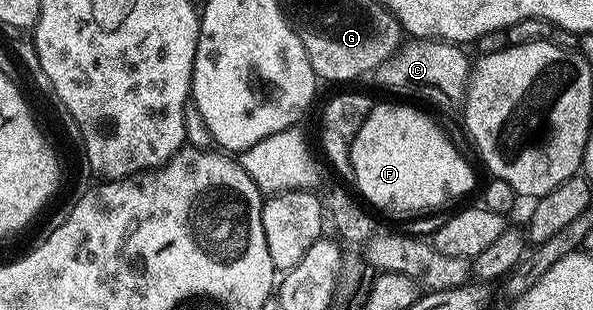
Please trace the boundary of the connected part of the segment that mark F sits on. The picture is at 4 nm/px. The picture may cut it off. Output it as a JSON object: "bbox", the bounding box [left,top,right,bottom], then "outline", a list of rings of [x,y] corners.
{"bbox":[350,102,476,215],"outline":[[[407,102],[380,103],[372,108],[370,117],[358,129],[350,149],[352,162],[351,178],[356,179],[359,198],[369,208],[393,211],[396,215],[408,215],[411,211],[428,211],[440,207],[447,199],[460,199],[476,183],[476,175],[464,155],[452,144],[452,139],[427,115],[416,107],[407,107]]]}

